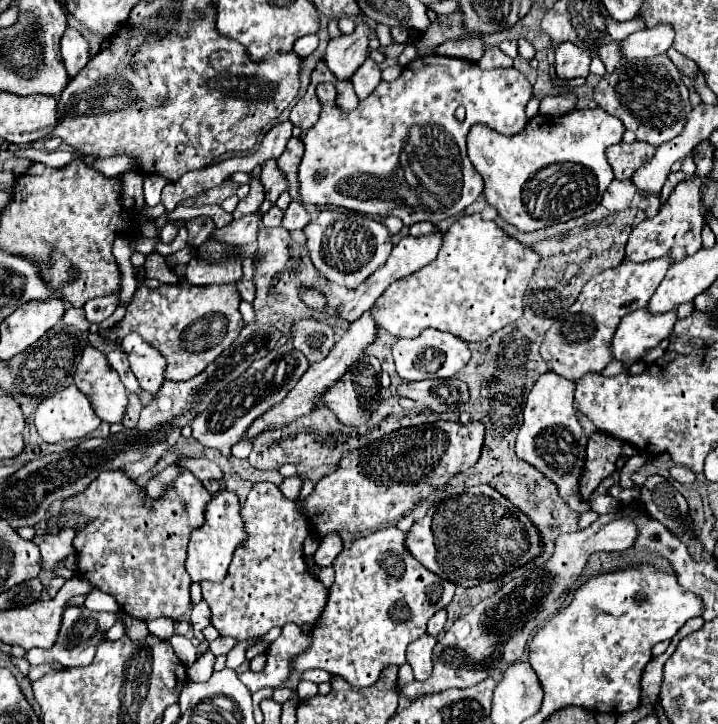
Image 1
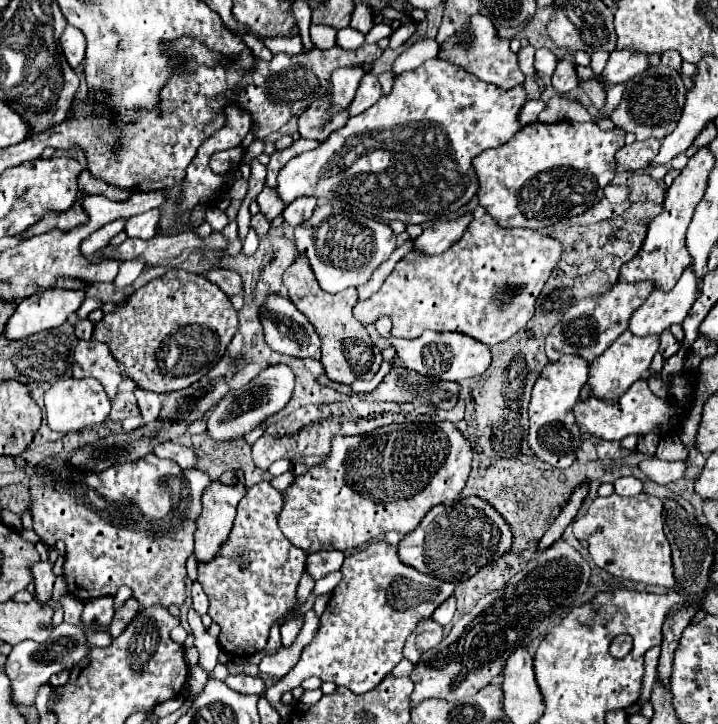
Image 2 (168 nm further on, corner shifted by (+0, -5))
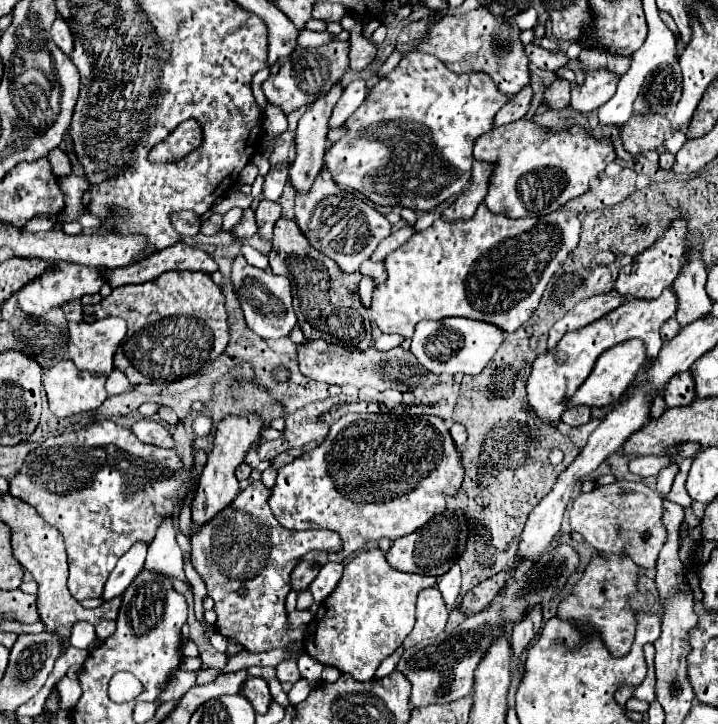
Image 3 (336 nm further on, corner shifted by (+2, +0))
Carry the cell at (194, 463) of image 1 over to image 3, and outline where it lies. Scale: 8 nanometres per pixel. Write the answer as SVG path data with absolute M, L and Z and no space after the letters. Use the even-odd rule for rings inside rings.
M139 419L131 427L131 431L143 443L165 447L165 449L175 449L175 441L173 441L169 429L163 427L161 423L157 423L157 421L153 421L153 419Z

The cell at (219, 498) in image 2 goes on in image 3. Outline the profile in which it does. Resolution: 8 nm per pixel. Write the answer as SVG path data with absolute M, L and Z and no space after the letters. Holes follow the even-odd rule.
M255 415L227 417L217 425L215 443L207 457L207 465L205 465L205 469L201 473L201 481L199 481L199 491L197 491L197 495L193 499L193 507L191 507L191 521L193 521L195 529L203 527L209 519L213 519L225 507L229 507L229 503L237 497L239 481L235 479L235 469L243 463L249 447L259 441L261 427L263 427L263 423Z

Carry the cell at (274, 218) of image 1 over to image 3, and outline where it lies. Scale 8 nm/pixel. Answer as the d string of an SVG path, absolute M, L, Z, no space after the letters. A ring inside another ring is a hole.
M245 209L241 221L235 225L233 233L237 233L241 239L243 237L251 237L257 233L257 221L255 221L255 211L253 209Z

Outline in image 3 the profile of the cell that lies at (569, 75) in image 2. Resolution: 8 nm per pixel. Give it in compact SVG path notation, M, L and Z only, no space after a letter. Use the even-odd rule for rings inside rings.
M557 77L551 87L545 91L545 103L551 109L563 109L569 105L569 91L571 91L571 83L563 77Z

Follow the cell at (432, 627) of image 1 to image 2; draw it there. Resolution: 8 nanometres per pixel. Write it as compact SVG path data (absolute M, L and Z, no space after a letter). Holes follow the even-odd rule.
M449 596L449 598L433 612L433 620L439 622L441 626L447 626L447 624L451 622L453 614L455 614L455 596Z

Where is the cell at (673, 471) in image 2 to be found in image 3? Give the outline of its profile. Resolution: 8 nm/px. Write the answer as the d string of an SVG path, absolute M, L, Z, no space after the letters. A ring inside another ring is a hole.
M633 457L629 461L629 471L639 477L657 477L663 467L667 467L671 461L669 457Z

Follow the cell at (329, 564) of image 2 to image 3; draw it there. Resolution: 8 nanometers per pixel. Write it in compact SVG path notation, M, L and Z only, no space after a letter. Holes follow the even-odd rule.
M309 561L297 563L297 567L293 569L293 575L291 575L291 587L295 591L305 591L309 587L309 583L317 577L319 569L321 569L321 565L315 565Z

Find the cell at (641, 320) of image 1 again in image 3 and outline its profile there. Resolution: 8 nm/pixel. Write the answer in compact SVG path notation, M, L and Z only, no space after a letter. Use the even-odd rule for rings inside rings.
M629 339L625 343L619 343L617 347L611 347L609 351L603 351L601 357L597 359L591 375L587 377L587 381L577 389L577 393L573 395L573 399L567 403L567 407L577 407L577 405L589 405L589 407L603 407L609 403L615 403L623 391L633 383L633 379L637 377L639 369L643 367L647 359L647 349L645 343L641 339Z

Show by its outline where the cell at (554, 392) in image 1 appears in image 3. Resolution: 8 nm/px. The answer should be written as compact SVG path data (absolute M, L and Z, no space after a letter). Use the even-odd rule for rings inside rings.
M667 289L657 299L629 299L621 307L611 311L609 315L601 317L597 323L591 323L589 327L585 327L583 331L565 335L553 351L539 355L533 361L533 367L531 367L533 371L527 379L529 407L535 411L537 419L541 419L545 425L561 423L561 413L567 409L567 401L575 395L575 391L589 377L597 357L605 349L609 349L621 341L637 337L637 339L645 341L647 355L655 357L663 347L663 341L659 337L659 327L667 319L675 317L677 305L679 305L679 299L677 299L675 291L667 291Z

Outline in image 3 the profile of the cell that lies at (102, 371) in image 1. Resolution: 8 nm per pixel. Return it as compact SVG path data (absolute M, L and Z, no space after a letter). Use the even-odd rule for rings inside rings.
M107 317L95 323L69 323L69 357L81 371L109 375L113 371L113 355L127 333L125 319Z

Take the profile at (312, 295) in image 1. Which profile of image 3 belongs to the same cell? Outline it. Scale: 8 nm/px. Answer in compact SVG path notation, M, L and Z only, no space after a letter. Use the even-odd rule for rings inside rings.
M279 219L275 223L269 265L275 275L285 275L293 283L293 309L305 339L325 339L329 343L343 343L349 347L361 347L363 341L371 341L369 313L361 305L357 293L361 273L345 275L343 271L337 271L337 265L313 249L293 221Z

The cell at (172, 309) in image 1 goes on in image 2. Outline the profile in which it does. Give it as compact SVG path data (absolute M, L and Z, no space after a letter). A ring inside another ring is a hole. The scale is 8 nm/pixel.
M173 268L115 304L115 310L95 324L93 338L109 342L111 354L125 366L125 376L139 388L173 392L197 382L223 358L237 326L237 312L219 286Z

